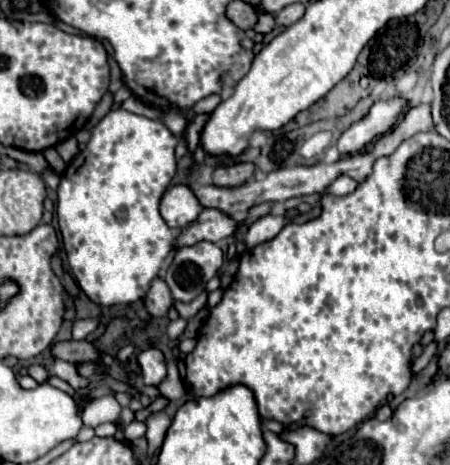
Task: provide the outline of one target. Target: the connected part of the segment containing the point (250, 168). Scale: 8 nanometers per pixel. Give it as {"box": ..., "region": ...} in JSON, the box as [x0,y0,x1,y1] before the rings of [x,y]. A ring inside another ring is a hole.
{"box":[213,163,255,187],"region":[[[239,163],[239,165],[219,165],[213,171],[213,183],[219,187],[239,187],[255,173],[253,163]]]}

